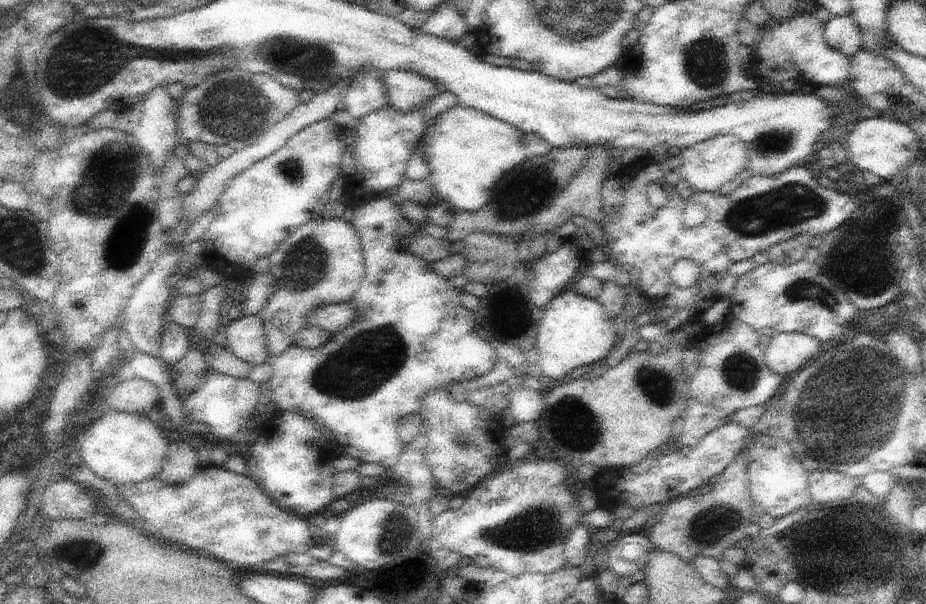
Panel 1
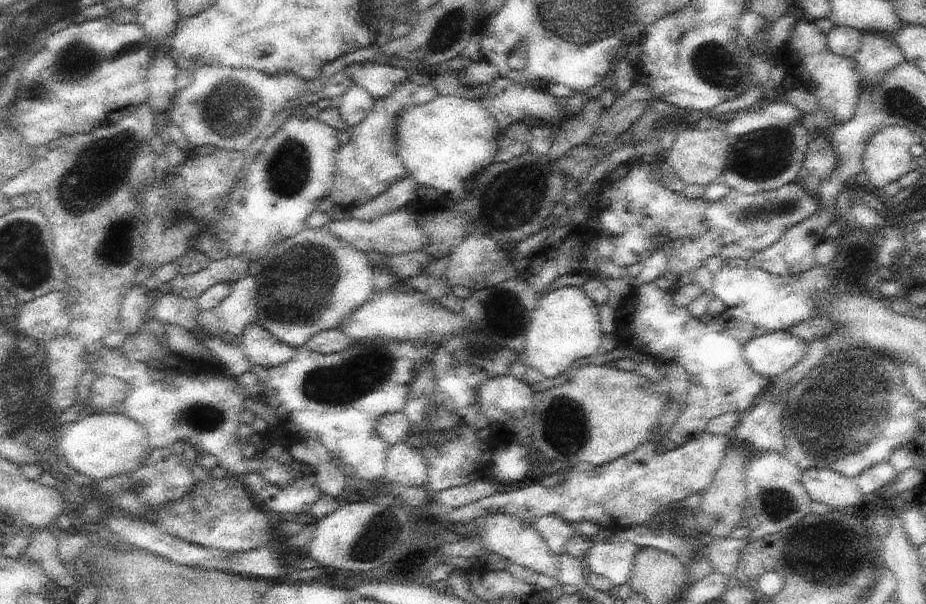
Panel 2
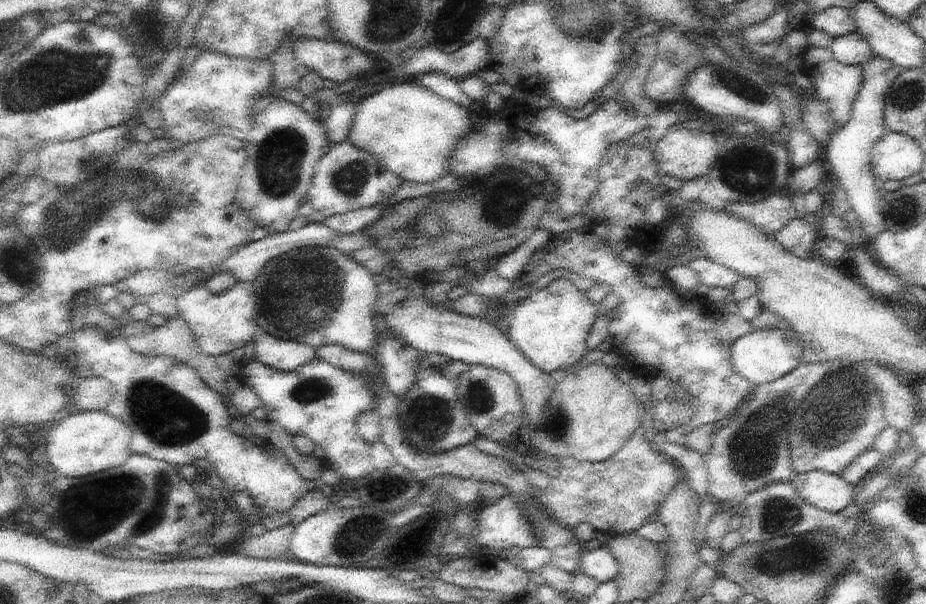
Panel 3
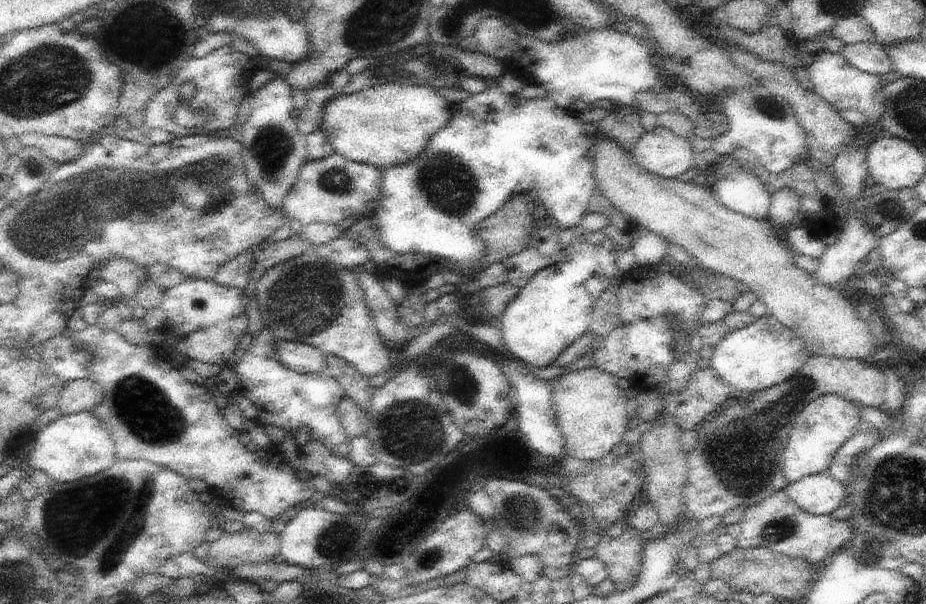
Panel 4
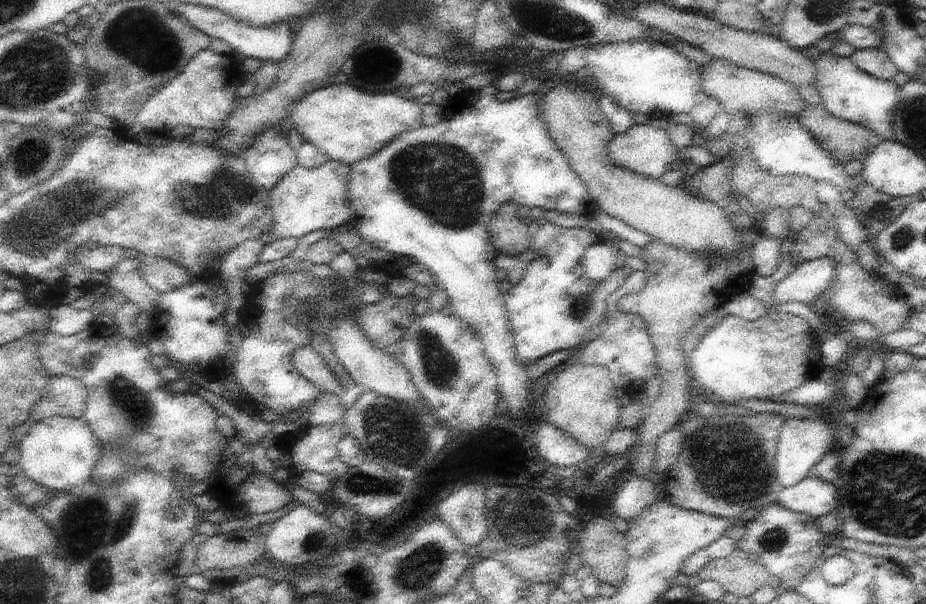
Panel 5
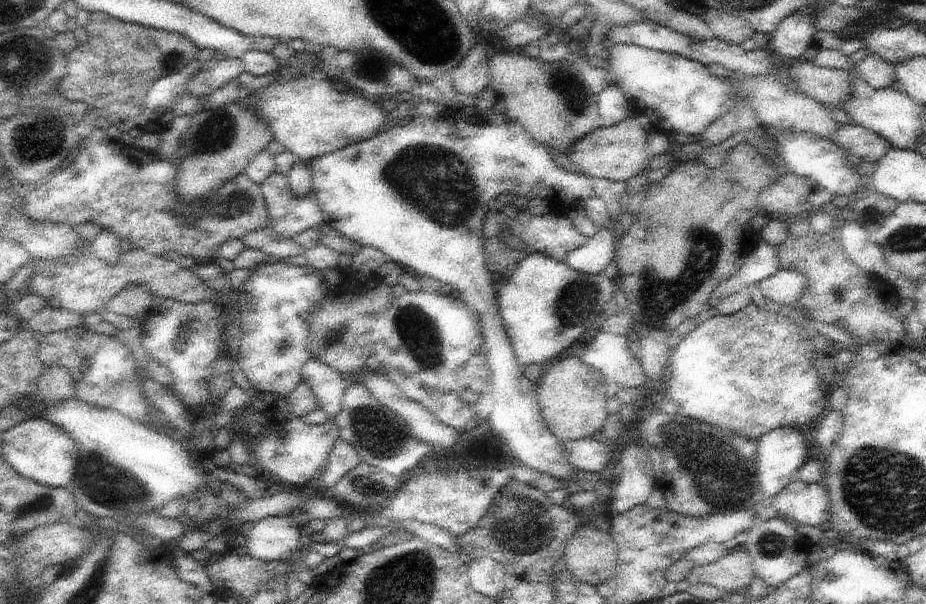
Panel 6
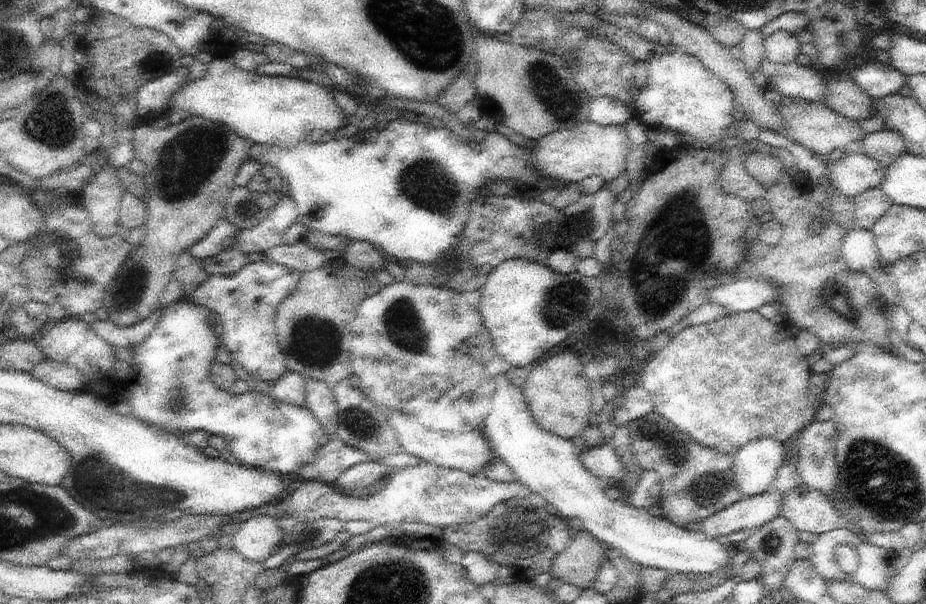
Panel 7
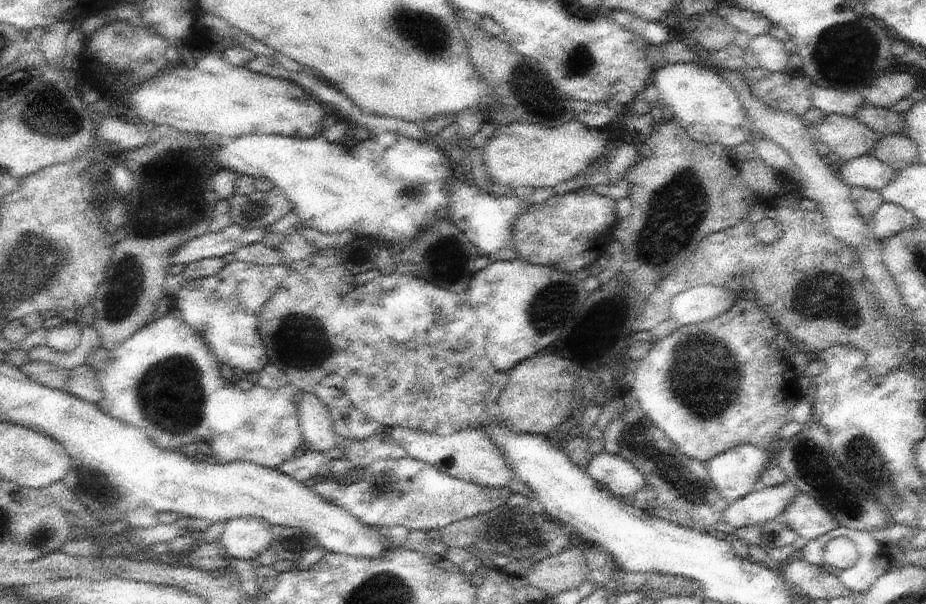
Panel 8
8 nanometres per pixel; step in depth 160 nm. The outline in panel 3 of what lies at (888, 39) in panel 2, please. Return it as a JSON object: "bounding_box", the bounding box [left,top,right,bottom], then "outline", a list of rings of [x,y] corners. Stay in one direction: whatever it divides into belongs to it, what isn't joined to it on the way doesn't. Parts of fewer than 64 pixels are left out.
{"bounding_box":[826,53,903,241],"outline":[[[876,53],[862,65],[862,68],[864,80],[856,97],[852,114],[846,126],[832,136],[826,148],[826,154],[831,170],[838,178],[839,188],[845,190],[851,210],[858,215],[861,236],[866,236],[872,241],[885,230],[885,218],[879,207],[881,198],[878,194],[879,188],[875,174],[871,171],[871,152],[876,142],[888,132],[887,125],[883,121],[886,93],[903,70],[892,60]]]}

